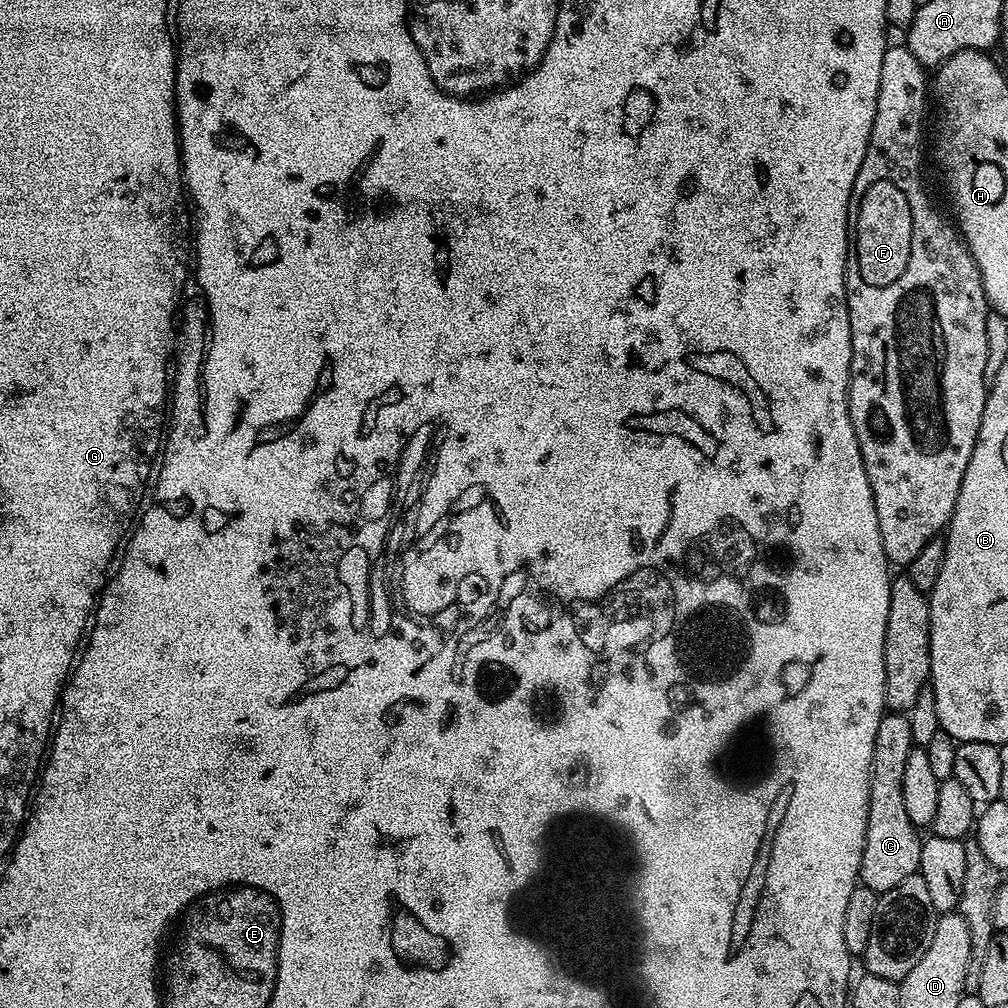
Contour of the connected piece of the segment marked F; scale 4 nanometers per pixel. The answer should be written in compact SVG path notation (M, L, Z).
M882 178L870 186L852 192L848 203L848 227L850 229L850 251L856 255L862 270L862 282L888 284L894 280L906 264L910 264L914 244L914 210L904 194L904 186Z

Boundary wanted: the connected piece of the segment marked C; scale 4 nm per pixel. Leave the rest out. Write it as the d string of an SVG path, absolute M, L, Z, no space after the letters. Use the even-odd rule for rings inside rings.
M889 711L878 722L878 734L874 738L868 821L859 878L859 883L878 894L894 890L898 882L917 875L920 870L922 836L906 815L906 805L902 799L902 772L906 770L906 758L910 758L913 747L909 717L902 712Z

